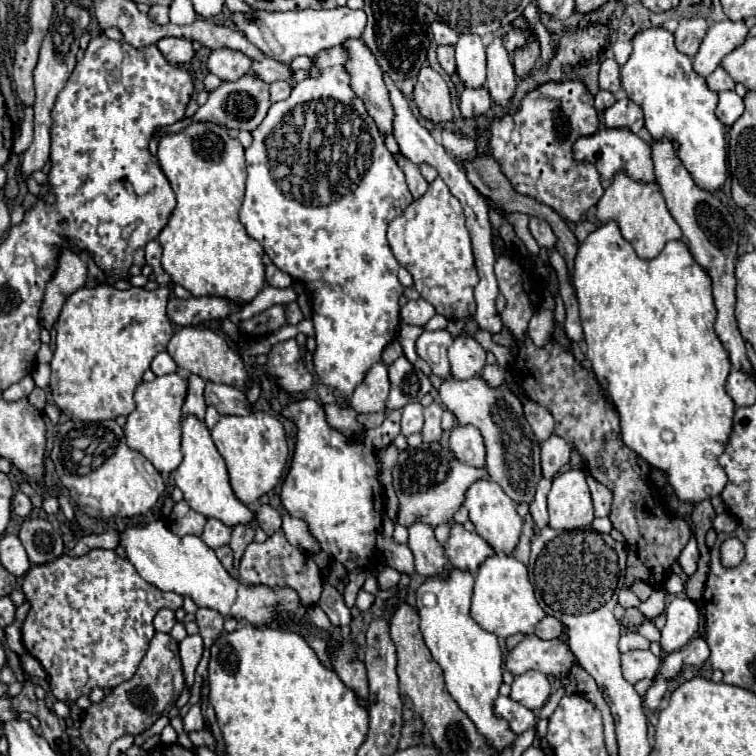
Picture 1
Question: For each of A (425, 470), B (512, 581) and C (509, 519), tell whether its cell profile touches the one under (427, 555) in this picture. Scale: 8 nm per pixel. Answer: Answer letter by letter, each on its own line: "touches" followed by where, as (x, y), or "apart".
A: touches (421, 523)
B: apart
C: apart

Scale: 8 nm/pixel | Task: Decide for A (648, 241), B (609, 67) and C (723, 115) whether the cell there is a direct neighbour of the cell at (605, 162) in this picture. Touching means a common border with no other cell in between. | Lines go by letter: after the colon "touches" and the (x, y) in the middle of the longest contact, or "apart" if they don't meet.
A: touches (629, 177)
B: apart
C: apart

